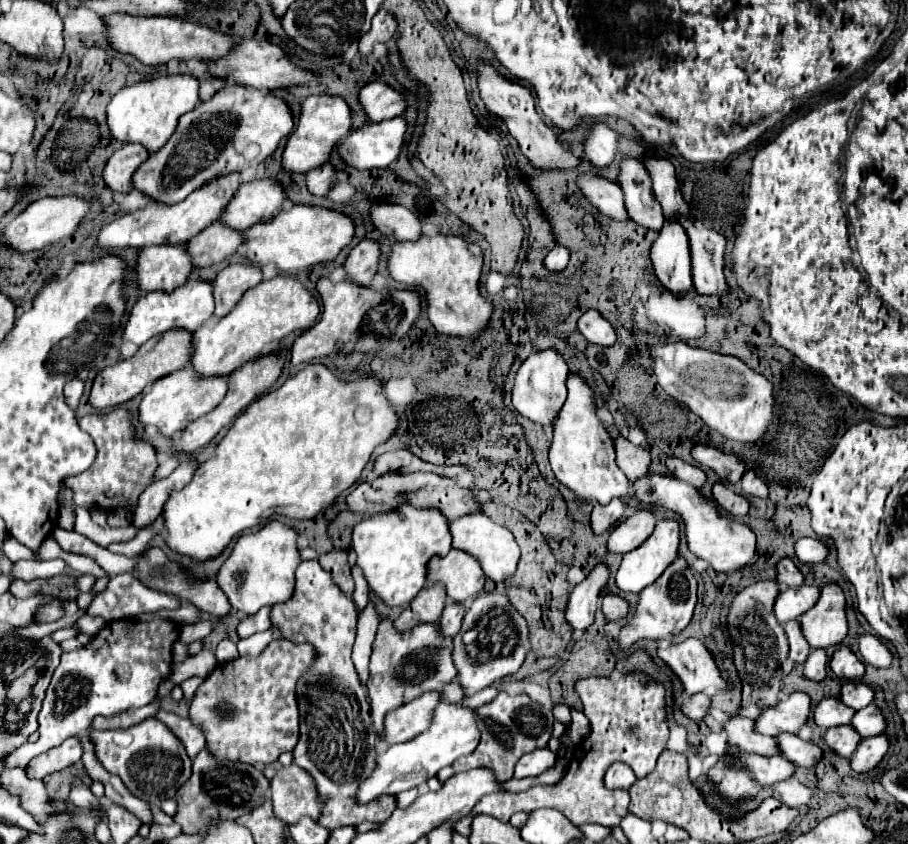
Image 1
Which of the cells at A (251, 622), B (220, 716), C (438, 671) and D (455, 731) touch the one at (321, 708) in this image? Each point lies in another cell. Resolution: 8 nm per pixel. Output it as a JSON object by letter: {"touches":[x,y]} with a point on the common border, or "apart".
{"A":{"touches":[269,617]},"B":{"touches":[297,681]},"C":{"touches":[369,711]},"D":{"touches":[362,780]}}

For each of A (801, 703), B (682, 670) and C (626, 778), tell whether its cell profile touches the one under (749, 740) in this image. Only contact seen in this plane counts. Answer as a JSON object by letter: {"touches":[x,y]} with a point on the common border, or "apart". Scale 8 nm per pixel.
{"A":{"touches":[759,733]},"B":"apart","C":"apart"}

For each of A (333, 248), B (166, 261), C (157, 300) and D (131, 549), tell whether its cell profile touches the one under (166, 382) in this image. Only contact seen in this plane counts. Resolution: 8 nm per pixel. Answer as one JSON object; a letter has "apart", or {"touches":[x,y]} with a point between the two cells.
{"A":"apart","B":"apart","C":"apart","D":"apart"}

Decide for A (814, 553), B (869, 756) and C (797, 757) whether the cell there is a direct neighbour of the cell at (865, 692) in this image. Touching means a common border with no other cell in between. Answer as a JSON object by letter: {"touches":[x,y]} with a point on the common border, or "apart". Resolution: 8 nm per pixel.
{"A":"apart","B":"apart","C":"apart"}

